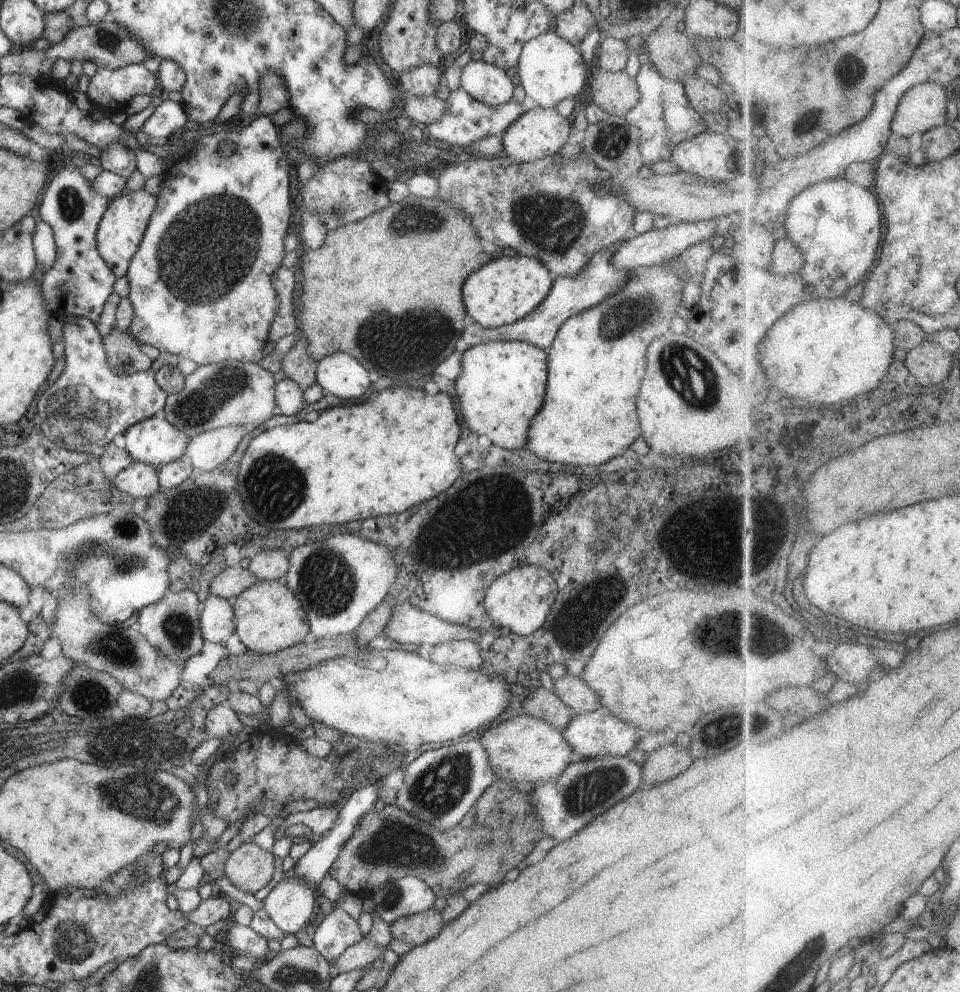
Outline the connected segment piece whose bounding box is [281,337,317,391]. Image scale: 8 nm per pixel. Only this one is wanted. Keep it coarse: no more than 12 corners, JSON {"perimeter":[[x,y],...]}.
{"perimeter":[[299,337],[281,369],[305,391],[317,382],[316,363]]}

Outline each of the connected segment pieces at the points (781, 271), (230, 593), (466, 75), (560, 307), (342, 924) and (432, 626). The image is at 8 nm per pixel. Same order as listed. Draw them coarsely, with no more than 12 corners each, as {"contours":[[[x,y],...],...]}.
{"contours":[[[781,234],[768,272],[794,275],[805,268],[805,253]],[[247,565],[226,568],[208,594],[232,600],[257,580]],[[483,59],[461,69],[460,86],[495,107],[513,98],[505,70]],[[594,253],[578,276],[554,277],[546,298],[515,323],[466,325],[466,349],[524,341],[548,350],[564,320],[616,292],[631,272]],[[339,907],[311,937],[330,962],[363,938],[358,921]],[[395,604],[385,637],[402,644],[475,641],[468,625]]]}

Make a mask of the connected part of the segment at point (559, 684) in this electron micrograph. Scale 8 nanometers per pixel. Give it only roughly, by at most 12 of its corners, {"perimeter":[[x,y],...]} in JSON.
{"perimeter":[[570,673],[554,680],[554,693],[577,713],[595,711],[600,697]]}

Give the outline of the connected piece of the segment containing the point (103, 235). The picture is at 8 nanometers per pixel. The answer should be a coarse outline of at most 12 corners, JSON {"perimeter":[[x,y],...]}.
{"perimeter":[[157,196],[114,197],[99,222],[100,256],[120,278],[138,250]]}

